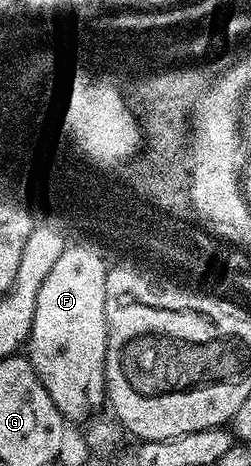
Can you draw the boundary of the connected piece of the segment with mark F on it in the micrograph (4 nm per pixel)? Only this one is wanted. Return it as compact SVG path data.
M78 243L68 245L56 257L56 265L52 265L48 277L44 277L44 285L40 285L40 293L36 293L36 313L32 317L32 329L28 340L28 358L36 369L44 389L48 389L48 397L60 409L63 419L89 420L98 406L107 402L106 397L106 346L108 345L108 329L104 313L104 297L106 296L106 272L108 262L94 247L85 247Z

